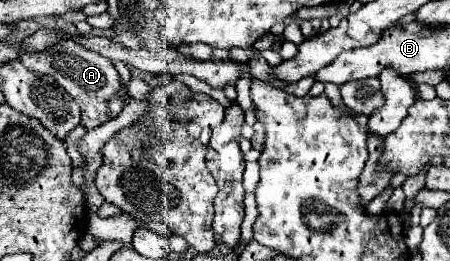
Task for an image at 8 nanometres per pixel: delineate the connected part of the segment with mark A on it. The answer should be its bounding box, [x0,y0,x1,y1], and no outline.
[19,39,119,129]

